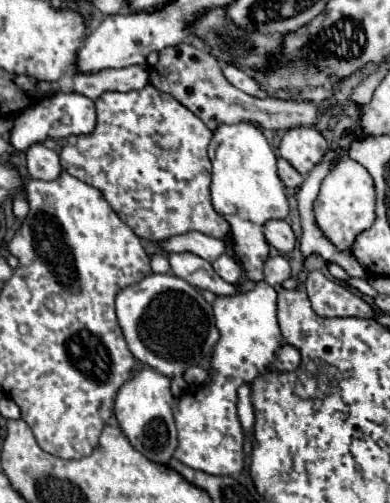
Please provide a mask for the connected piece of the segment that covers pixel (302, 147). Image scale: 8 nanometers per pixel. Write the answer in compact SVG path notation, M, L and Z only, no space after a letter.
M299 126L291 128L283 134L279 144L279 156L285 158L299 174L309 174L313 166L323 158L327 152L327 140L315 128Z

